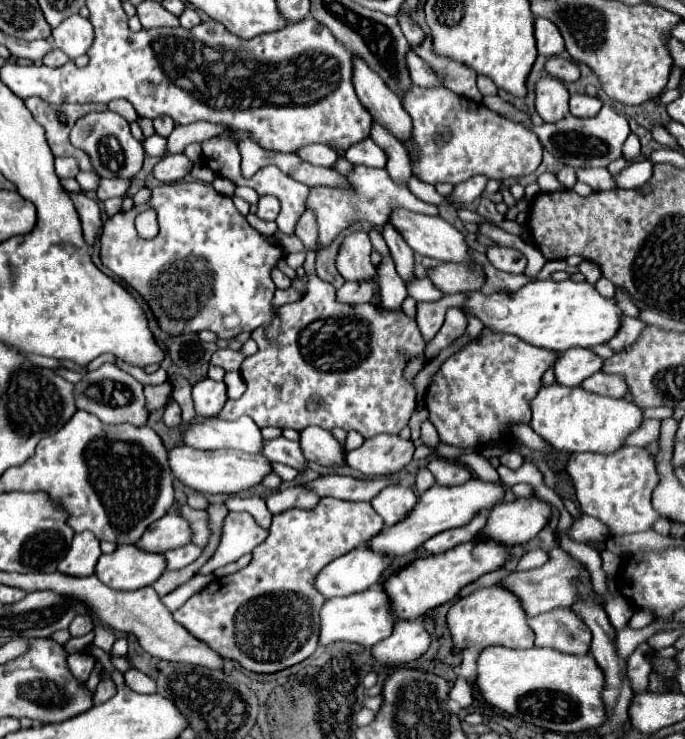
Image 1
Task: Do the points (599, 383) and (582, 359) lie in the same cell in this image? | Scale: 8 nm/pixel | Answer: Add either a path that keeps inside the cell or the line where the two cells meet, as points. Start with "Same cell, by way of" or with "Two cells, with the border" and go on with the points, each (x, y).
Two cells, with the border (581, 385), (587, 378), (590, 378), (591, 376), (593, 376), (593, 374), (602, 371)

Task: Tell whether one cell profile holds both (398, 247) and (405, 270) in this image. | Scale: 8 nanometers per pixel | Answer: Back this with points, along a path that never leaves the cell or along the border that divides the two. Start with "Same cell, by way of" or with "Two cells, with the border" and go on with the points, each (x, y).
Same cell, by way of (400, 258)

